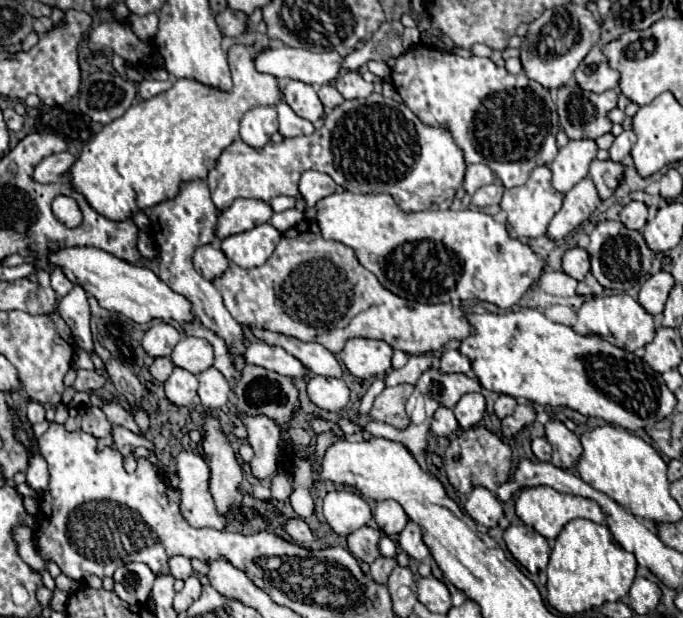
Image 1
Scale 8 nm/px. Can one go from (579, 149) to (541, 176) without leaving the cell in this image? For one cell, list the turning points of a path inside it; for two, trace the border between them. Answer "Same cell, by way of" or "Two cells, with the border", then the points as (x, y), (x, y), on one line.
Two cells, with the border (550, 167), (552, 172), (553, 188), (555, 188), (555, 190), (558, 190), (559, 192), (562, 192), (564, 195)

